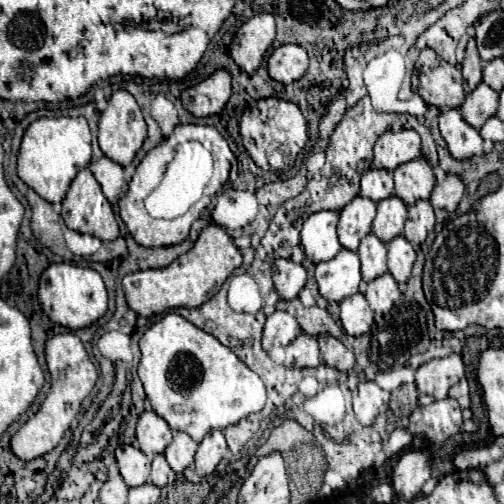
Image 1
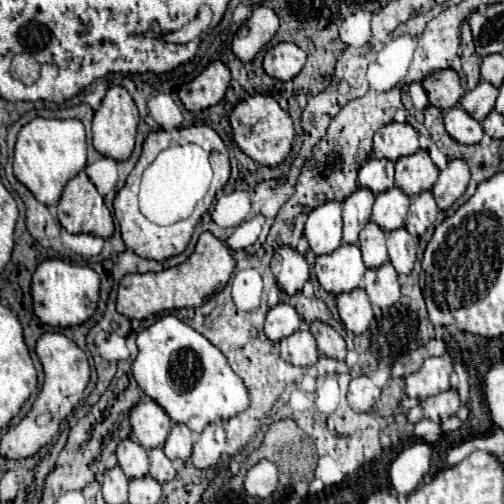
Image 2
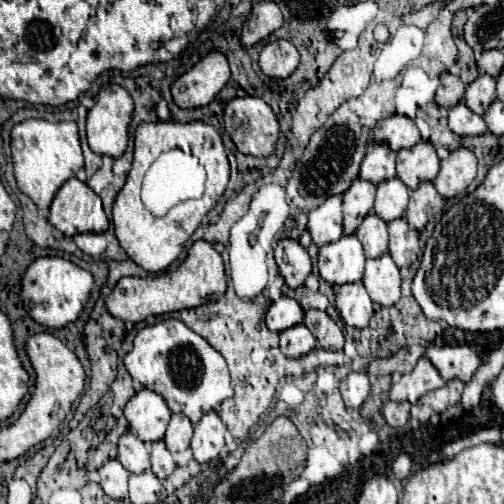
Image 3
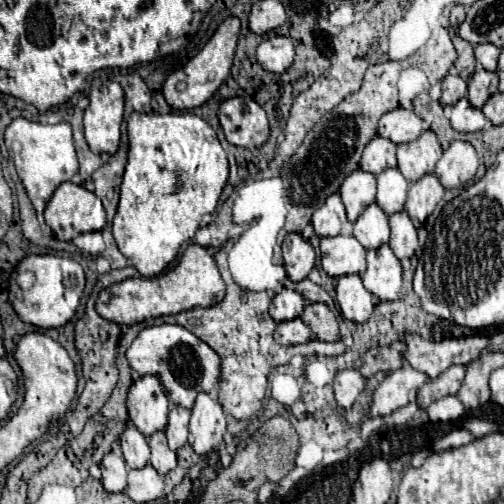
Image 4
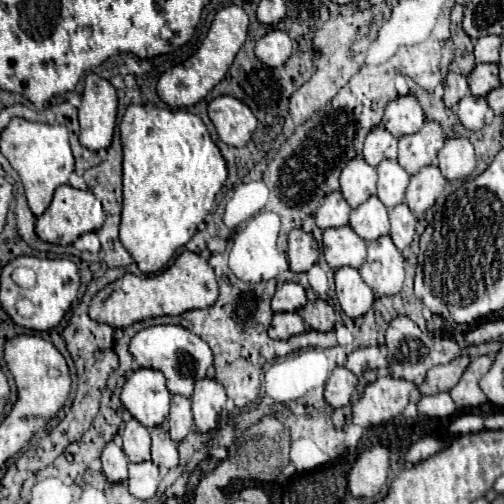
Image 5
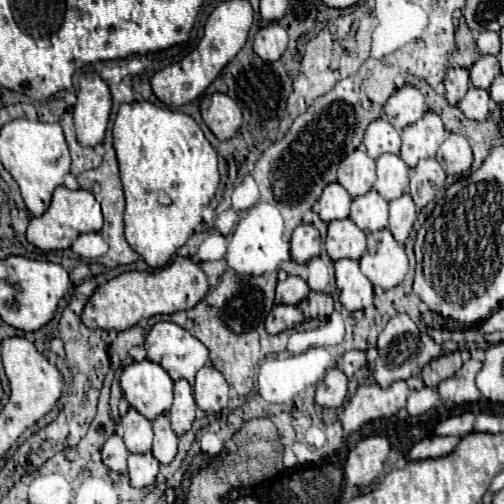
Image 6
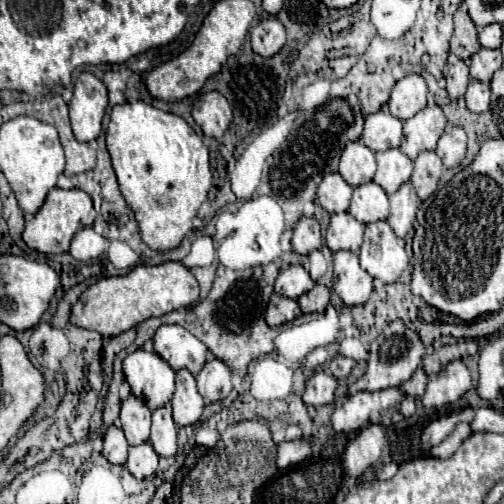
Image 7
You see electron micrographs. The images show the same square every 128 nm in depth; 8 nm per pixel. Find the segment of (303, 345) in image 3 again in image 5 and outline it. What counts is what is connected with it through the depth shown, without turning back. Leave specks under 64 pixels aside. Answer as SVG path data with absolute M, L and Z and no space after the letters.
M276 312L268 328L268 336L284 340L294 334L302 334L304 330L306 326L304 326L304 320L298 316L298 312Z

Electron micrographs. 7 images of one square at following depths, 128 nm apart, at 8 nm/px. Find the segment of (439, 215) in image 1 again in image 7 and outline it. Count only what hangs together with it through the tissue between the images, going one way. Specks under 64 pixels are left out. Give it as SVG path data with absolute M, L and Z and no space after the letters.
M448 126L438 140L436 154L446 168L456 168L466 154L466 132L460 126Z

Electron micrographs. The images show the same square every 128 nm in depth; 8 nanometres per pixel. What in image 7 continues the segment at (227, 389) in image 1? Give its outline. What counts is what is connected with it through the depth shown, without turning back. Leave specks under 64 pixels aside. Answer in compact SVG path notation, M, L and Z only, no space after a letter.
M160 326L154 334L154 350L174 368L188 368L198 374L206 362L208 348L182 326Z

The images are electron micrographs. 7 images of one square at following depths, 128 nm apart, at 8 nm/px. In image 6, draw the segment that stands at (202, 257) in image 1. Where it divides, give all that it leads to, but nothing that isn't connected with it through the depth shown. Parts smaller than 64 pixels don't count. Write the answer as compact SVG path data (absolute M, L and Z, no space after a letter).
M178 256L172 264L152 272L124 272L106 284L98 286L82 310L82 322L88 328L102 330L128 330L140 320L148 320L156 314L174 314L194 308L208 292L206 274L192 258Z

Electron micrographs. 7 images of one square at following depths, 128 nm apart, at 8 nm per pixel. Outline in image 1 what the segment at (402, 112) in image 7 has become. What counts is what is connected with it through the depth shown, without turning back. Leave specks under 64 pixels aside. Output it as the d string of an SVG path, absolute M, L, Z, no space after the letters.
M388 130L374 146L376 168L394 170L396 166L420 158L420 136L414 130Z

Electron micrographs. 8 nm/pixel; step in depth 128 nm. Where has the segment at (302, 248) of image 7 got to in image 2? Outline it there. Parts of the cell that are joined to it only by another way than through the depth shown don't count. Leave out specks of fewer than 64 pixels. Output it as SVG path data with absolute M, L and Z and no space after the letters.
M280 246L274 252L272 272L274 272L276 280L280 282L282 290L290 296L296 294L298 290L302 290L304 282L310 276L310 268L306 264L306 258L290 246Z

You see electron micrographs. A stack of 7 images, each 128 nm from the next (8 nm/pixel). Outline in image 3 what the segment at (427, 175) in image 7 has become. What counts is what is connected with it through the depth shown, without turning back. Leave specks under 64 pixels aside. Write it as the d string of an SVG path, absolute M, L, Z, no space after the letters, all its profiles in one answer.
M422 182L412 194L410 194L410 204L406 210L406 220L412 224L412 228L422 230L428 220L438 214L444 208L444 198L436 192L432 182Z

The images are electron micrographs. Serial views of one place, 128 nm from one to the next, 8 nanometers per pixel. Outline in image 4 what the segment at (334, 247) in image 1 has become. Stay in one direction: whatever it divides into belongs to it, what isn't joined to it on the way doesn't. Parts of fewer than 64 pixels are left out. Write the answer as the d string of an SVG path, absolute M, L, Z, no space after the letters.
M340 194L328 196L328 200L314 212L312 226L318 236L336 236L346 222L346 208L340 200Z

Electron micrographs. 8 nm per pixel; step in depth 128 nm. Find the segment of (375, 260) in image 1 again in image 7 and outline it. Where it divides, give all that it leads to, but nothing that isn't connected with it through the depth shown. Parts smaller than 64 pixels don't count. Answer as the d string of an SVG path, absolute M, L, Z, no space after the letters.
M366 182L354 188L352 204L348 212L364 224L386 220L388 218L388 196L376 182Z

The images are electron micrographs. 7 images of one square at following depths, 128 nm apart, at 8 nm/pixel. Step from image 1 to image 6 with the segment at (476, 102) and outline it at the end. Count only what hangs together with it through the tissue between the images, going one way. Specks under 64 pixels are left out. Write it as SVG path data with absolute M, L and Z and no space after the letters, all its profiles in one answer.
M480 56L476 64L470 68L470 80L476 88L488 90L492 80L500 74L500 62L496 56Z

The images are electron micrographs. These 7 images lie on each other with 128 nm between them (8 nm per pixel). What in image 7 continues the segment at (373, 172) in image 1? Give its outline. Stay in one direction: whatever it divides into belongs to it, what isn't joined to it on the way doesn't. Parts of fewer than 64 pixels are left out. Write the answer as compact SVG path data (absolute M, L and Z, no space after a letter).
M384 106L366 118L362 138L372 152L396 148L402 140L402 120L394 118Z

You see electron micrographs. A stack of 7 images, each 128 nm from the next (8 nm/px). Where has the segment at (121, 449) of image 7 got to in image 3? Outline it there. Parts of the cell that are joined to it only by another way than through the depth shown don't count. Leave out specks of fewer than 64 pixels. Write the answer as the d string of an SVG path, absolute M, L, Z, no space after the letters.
M118 458L108 460L100 470L100 486L102 490L114 498L114 500L122 500L128 496L128 476L130 472L124 470L124 466L120 464Z

